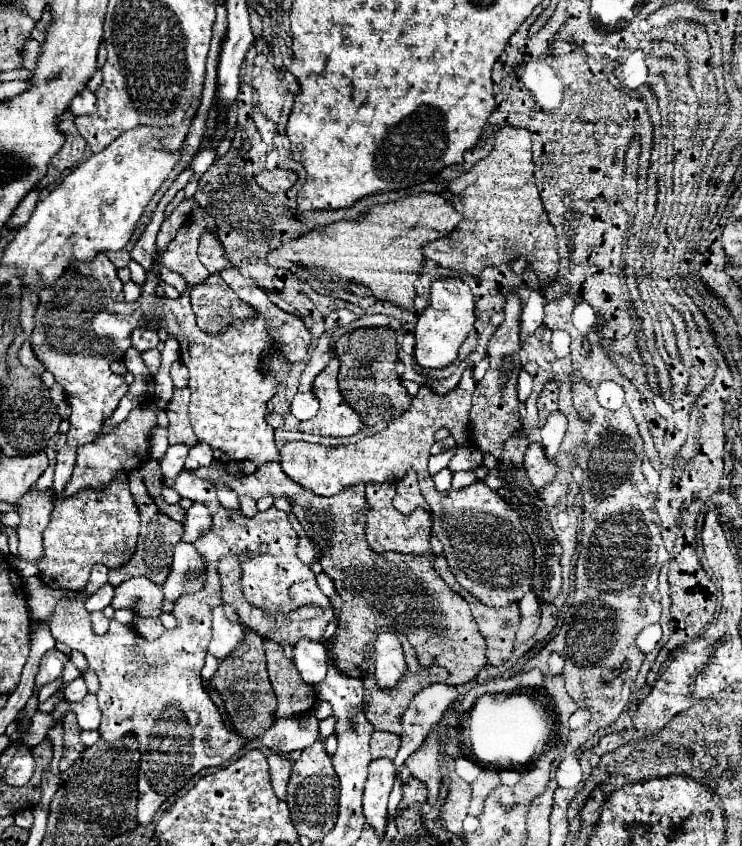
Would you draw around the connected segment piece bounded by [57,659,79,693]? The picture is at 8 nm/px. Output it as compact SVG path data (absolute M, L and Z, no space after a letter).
M67 659L67 663L65 663L65 669L63 669L63 687L57 691L57 693L63 693L65 691L65 687L73 681L73 679L77 679L79 677L79 671L77 671L77 667L71 663L71 659Z

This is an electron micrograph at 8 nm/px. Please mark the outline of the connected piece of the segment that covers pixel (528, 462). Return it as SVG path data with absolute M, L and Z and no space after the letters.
M531 443L529 445L523 463L525 463L527 475L529 475L535 489L545 487L557 475L557 463L545 455L545 449L543 449L541 443Z

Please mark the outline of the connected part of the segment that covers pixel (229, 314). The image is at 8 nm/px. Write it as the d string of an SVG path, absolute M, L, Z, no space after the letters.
M219 273L211 275L190 292L192 309L199 329L217 335L221 329L229 329L235 319L255 319L257 313L237 299L235 291L221 279Z

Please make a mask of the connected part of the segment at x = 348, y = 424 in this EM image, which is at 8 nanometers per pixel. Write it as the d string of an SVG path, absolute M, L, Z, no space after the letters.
M333 357L329 365L315 377L313 383L313 393L319 399L319 413L301 423L301 431L315 433L315 435L353 435L357 433L363 423L359 413L351 409L341 395L339 383L337 383L337 373L339 373L339 359Z

